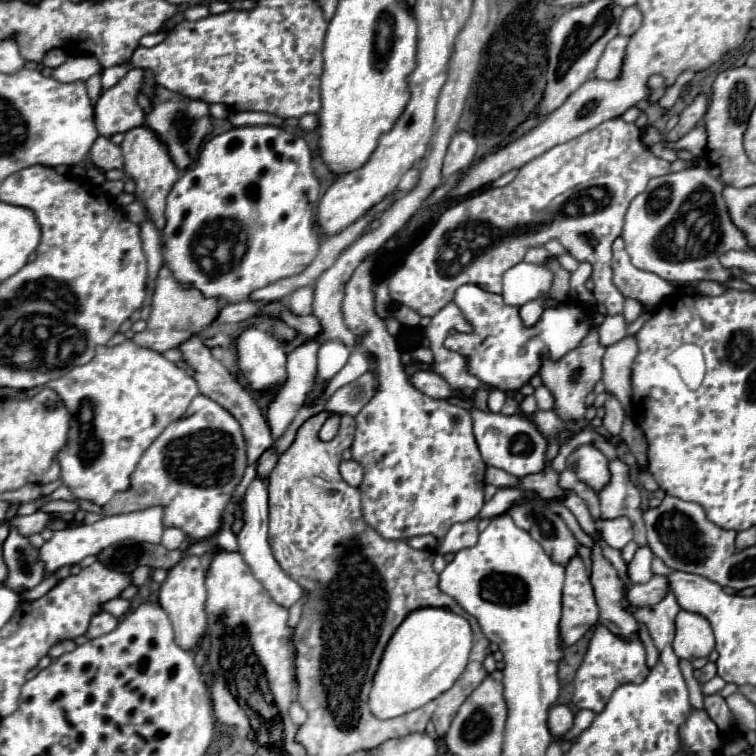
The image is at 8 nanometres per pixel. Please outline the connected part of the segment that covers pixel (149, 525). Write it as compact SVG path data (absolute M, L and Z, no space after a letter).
M158 505L158 507L148 507L144 511L106 515L92 525L76 525L76 527L66 527L66 529L54 531L52 539L40 547L40 559L46 563L46 571L56 571L64 565L76 565L88 555L98 555L102 549L106 549L114 543L126 541L126 539L132 539L138 543L160 543L160 537L164 533L162 517L164 517L164 509Z

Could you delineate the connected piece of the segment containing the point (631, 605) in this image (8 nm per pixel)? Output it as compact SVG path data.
M654 575L648 583L634 583L626 589L626 601L628 601L628 611L634 613L646 605L658 603L666 595L668 579L662 575Z

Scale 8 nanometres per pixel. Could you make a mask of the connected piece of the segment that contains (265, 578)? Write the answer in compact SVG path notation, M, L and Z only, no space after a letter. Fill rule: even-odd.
M258 477L248 485L248 491L246 491L244 501L242 501L242 523L244 525L238 533L238 549L244 557L244 561L248 563L248 567L252 569L252 573L256 575L256 579L262 581L262 585L266 587L270 597L278 605L290 609L296 601L300 601L304 591L296 581L292 581L282 571L282 567L278 565L278 561L272 555L272 549L270 549L270 543L268 543L268 491L266 491L266 487L268 487L268 481L258 479Z

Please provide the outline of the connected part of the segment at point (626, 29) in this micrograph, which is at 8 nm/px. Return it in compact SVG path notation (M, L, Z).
M626 7L624 15L620 19L620 25L618 25L620 35L630 37L640 29L640 25L642 25L642 13L638 11L638 7Z

